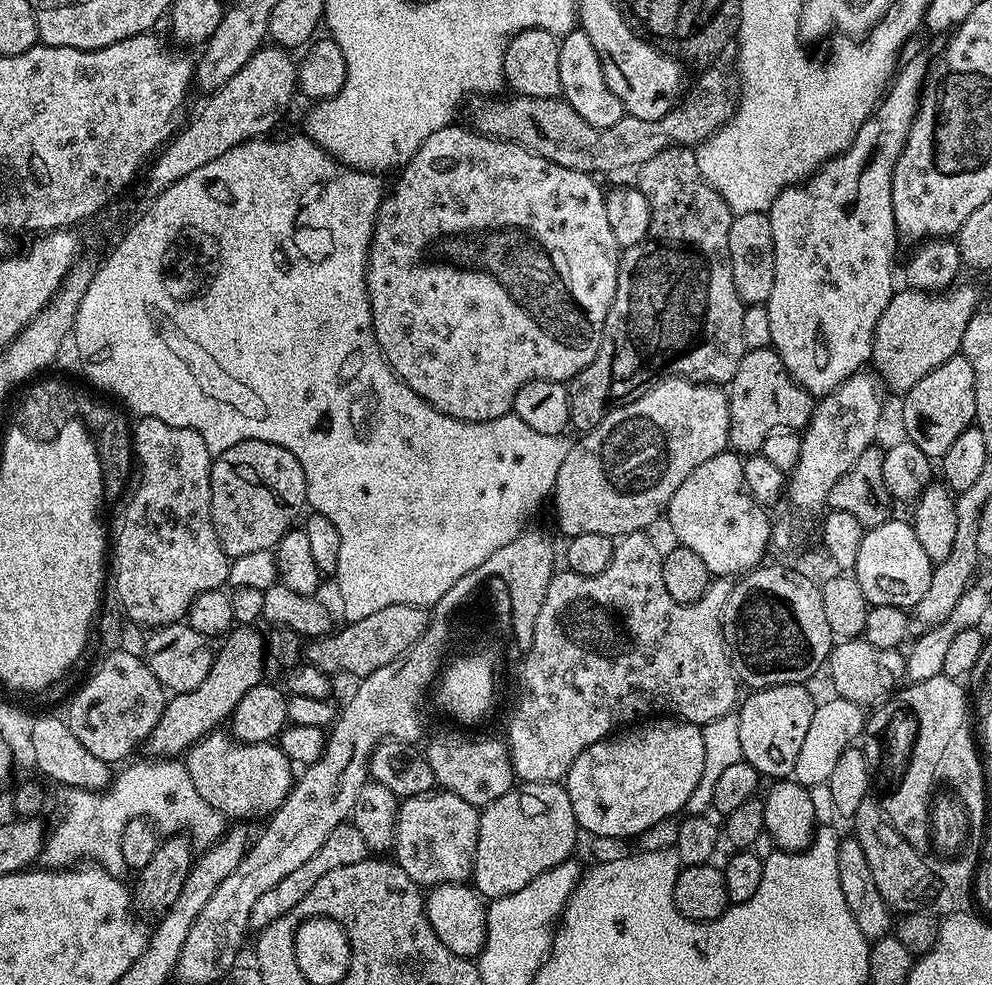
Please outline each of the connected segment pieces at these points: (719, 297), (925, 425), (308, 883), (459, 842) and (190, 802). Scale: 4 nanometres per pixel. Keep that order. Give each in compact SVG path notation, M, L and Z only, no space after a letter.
M691 147L666 148L660 153L654 154L644 164L641 164L638 173L640 173L639 190L642 194L648 196L650 202L650 230L648 236L642 242L621 251L620 264L616 267L614 298L610 310L606 314L604 337L598 346L598 354L594 354L590 366L586 366L577 376L567 381L568 397L570 398L570 418L572 419L571 427L573 429L577 428L577 433L580 434L594 430L594 426L598 426L598 422L602 422L604 415L611 412L613 408L620 408L623 404L629 404L638 398L642 398L642 394L646 394L653 386L661 384L663 380L668 380L672 376L683 376L685 380L697 382L711 382L717 386L731 385L734 374L739 370L746 351L742 342L742 314L746 305L740 299L738 290L734 286L734 274L730 266L730 246L728 243L730 242L730 226L734 215L730 210L730 206L721 198L718 190L714 190L708 185L702 170L698 170L696 154Z
M963 354L952 356L938 370L930 370L922 382L918 382L909 392L903 393L904 409L900 412L900 420L904 423L903 435L922 454L939 458L950 450L950 446L958 439L962 430L973 427L974 414L974 370Z
M351 822L334 826L326 842L322 842L322 846L318 846L318 851L310 858L306 858L306 862L302 862L298 870L286 874L286 878L282 878L282 882L277 882L270 890L262 890L258 902L254 902L254 910L250 910L249 929L264 928L278 917L285 916L290 910L294 910L294 906L298 906L298 902L302 902L302 898L306 898L306 894L310 894L310 890L314 890L316 883L325 874L330 874L330 870L338 870L338 866L354 866L354 862L362 862L369 859L369 856L370 849L366 846L366 838L358 834L358 830Z
M433 790L421 796L403 797L396 810L395 863L421 886L467 881L472 875L472 856L476 852L479 825L478 808L463 801L458 794Z
M147 758L141 764L129 763L129 768L121 767L115 773L111 785L99 792L91 792L88 788L69 788L61 798L60 821L47 833L44 851L41 852L39 863L46 868L66 868L75 865L83 858L85 861L111 869L112 856L119 853L122 826L135 816L143 816L151 822L152 827L160 834L187 833L193 845L207 846L219 840L226 831L226 817L214 810L194 790L194 782L190 782L190 774L184 769L184 761L180 758Z

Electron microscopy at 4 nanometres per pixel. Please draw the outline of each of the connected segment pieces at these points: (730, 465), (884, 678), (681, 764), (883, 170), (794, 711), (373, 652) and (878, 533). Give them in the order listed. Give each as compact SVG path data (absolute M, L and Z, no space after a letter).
M735 451L720 452L710 462L702 462L689 476L678 490L674 490L674 498L670 498L666 521L676 535L675 543L682 548L694 550L702 562L706 562L709 573L716 578L736 578L747 574L761 563L760 560L773 539L772 524L763 507L748 493L742 478L743 459Z
M863 638L840 640L828 656L826 673L832 679L832 692L837 697L848 699L857 706L879 706L888 695L905 683L907 662L905 653L894 648L870 646Z
M648 718L631 726L613 731L611 736L594 742L570 766L566 777L566 787L570 806L574 806L574 818L581 833L588 832L589 837L605 836L623 841L625 838L637 838L663 819L670 819L684 812L694 785L702 772L705 758L702 747L701 725L691 724L689 720L679 718Z
M912 56L899 65L882 102L858 130L854 142L842 155L828 160L803 184L782 190L768 209L774 230L774 290L766 305L770 314L771 347L782 358L786 370L813 398L829 396L843 380L850 379L872 359L874 330L882 310L897 287L896 219L892 205L894 166L906 146L910 126L918 114L920 93L928 78L930 60Z
M779 684L773 688L757 688L748 694L752 696L745 700L743 697L738 708L738 739L742 742L743 759L761 777L780 778L794 772L798 750L802 750L806 730L818 705L806 689L804 684Z
M413 604L385 606L366 618L345 623L345 628L337 627L326 636L313 639L309 643L312 645L309 648L307 645L306 648L307 663L329 674L349 672L355 678L369 676L374 674L374 670L387 668L390 662L400 659L408 652L410 646L414 646L414 642L418 642L418 638L422 638L428 629L429 619L429 609Z
M893 518L882 526L865 531L854 575L858 586L862 586L862 594L866 594L869 605L898 606L910 610L930 587L933 567L933 562L926 550L922 550L911 523L907 519Z

